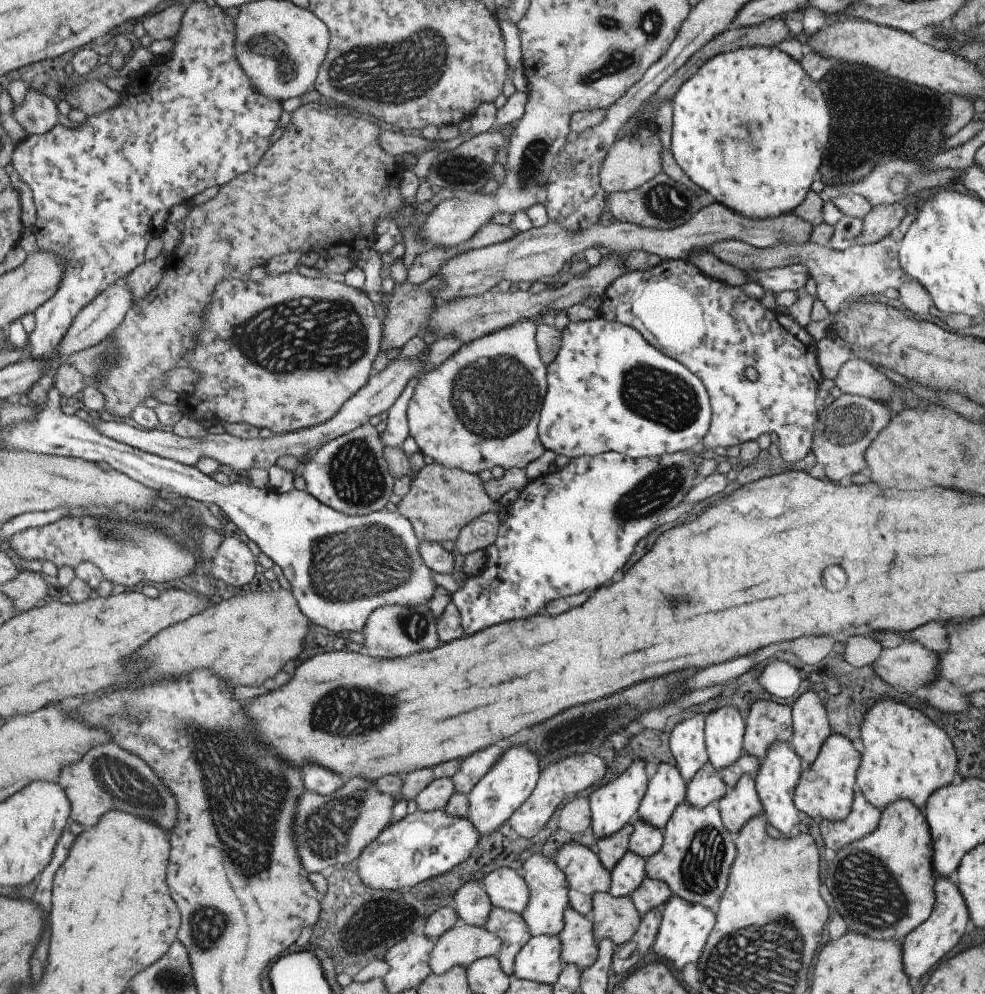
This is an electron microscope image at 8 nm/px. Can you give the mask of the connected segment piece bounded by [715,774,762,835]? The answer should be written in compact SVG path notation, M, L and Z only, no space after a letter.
M742 774L731 788L727 788L715 803L723 826L733 835L752 816L762 812L753 778L746 774Z

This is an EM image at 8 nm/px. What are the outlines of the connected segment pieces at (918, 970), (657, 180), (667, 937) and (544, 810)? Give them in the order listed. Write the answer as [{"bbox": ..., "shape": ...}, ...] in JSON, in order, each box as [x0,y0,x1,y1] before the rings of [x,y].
[{"bbox":[903,876,969,978],"shape":[[[936,876],[933,888],[934,901],[929,916],[923,924],[913,928],[913,932],[909,932],[903,938],[903,968],[909,978],[921,978],[925,972],[935,968],[937,962],[945,958],[951,952],[951,948],[959,942],[969,920],[965,901],[957,888],[955,879]]]},{"bbox":[605,172,715,230],"shape":[[[659,172],[632,191],[608,194],[605,202],[609,219],[619,223],[633,223],[640,227],[669,230],[684,225],[715,200],[707,191],[699,189],[696,193],[687,185],[678,183],[665,173]]]},{"bbox":[653,895,715,968],"shape":[[[671,895],[661,906],[660,921],[653,941],[653,950],[671,961],[675,968],[683,968],[687,962],[695,962],[707,940],[715,922],[715,915],[702,904],[683,900],[680,896]]]},{"bbox":[506,752,606,839],"shape":[[[590,752],[561,757],[559,760],[547,763],[538,772],[535,786],[527,800],[519,808],[516,808],[506,820],[513,835],[523,839],[530,839],[535,836],[543,828],[545,822],[549,820],[555,808],[562,803],[564,795],[570,799],[577,792],[583,792],[585,788],[593,786],[603,776],[605,769],[606,766],[603,761]]]}]

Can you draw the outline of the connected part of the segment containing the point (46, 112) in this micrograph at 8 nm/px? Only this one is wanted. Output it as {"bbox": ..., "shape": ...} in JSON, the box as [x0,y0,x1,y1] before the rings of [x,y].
{"bbox":[12,89,63,135],"shape":[[[32,89],[26,93],[21,105],[14,105],[12,116],[28,135],[49,132],[63,121],[57,104],[47,94]]]}

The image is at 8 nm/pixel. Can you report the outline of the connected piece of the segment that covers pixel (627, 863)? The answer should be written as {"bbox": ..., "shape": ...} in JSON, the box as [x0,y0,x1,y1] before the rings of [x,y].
{"bbox":[608,850,645,897],"shape":[[[627,850],[609,872],[608,893],[614,897],[629,896],[645,876],[644,860],[634,852]]]}

